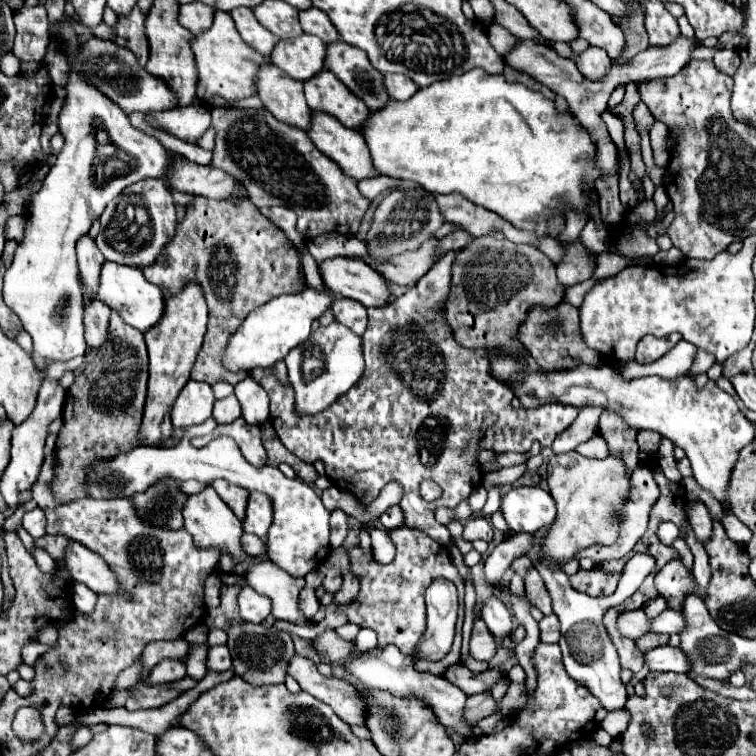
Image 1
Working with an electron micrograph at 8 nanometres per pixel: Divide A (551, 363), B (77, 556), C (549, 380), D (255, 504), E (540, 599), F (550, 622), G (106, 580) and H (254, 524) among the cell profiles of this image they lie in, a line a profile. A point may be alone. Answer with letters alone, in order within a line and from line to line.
A
B G
C
D H
E
F

